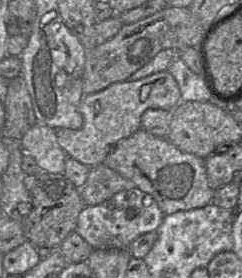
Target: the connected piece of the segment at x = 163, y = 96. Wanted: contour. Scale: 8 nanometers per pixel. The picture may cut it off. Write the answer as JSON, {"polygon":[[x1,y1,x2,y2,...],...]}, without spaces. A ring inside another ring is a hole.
{"polygon":[[167,70,138,80,114,82,101,91,83,97,79,106,83,125,79,129,55,129,57,140,67,157,89,167,102,164,115,144,141,129,144,111,151,108,173,109,180,101,178,83]]}

